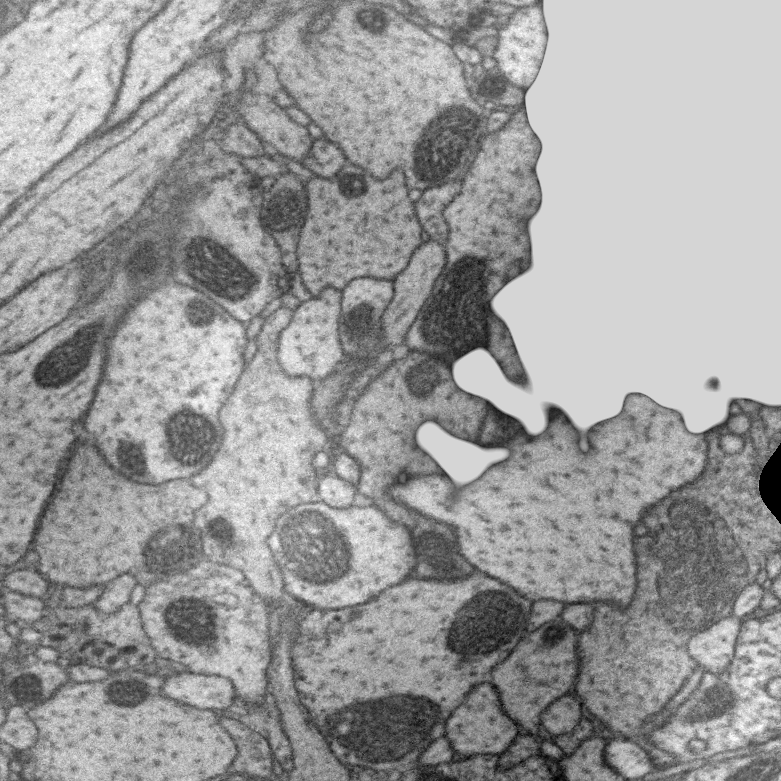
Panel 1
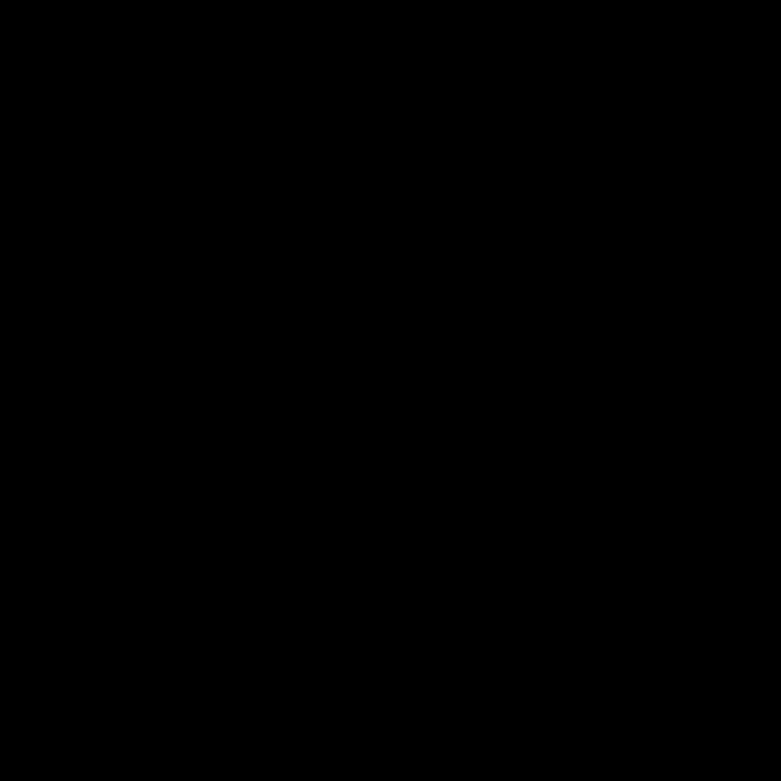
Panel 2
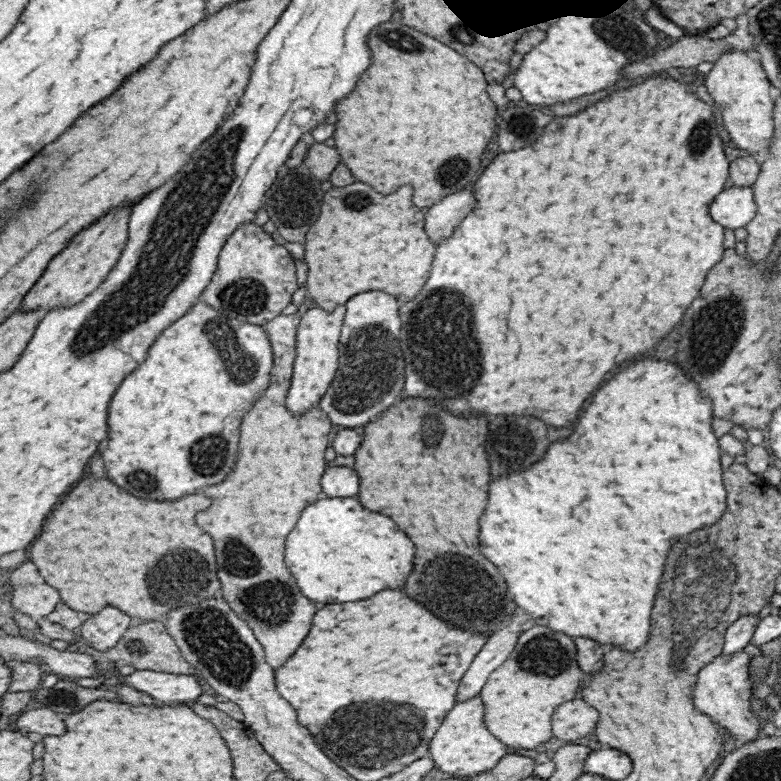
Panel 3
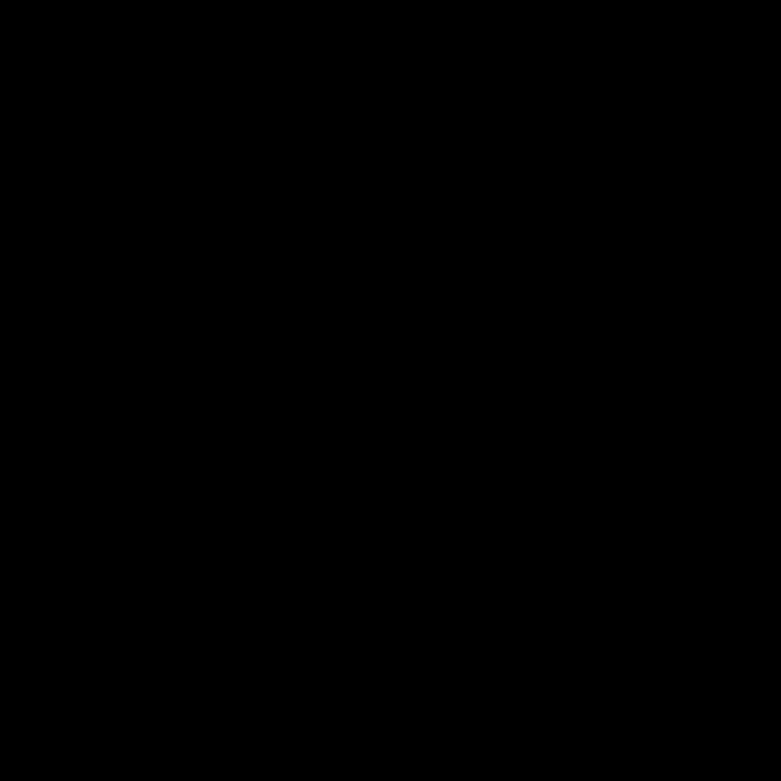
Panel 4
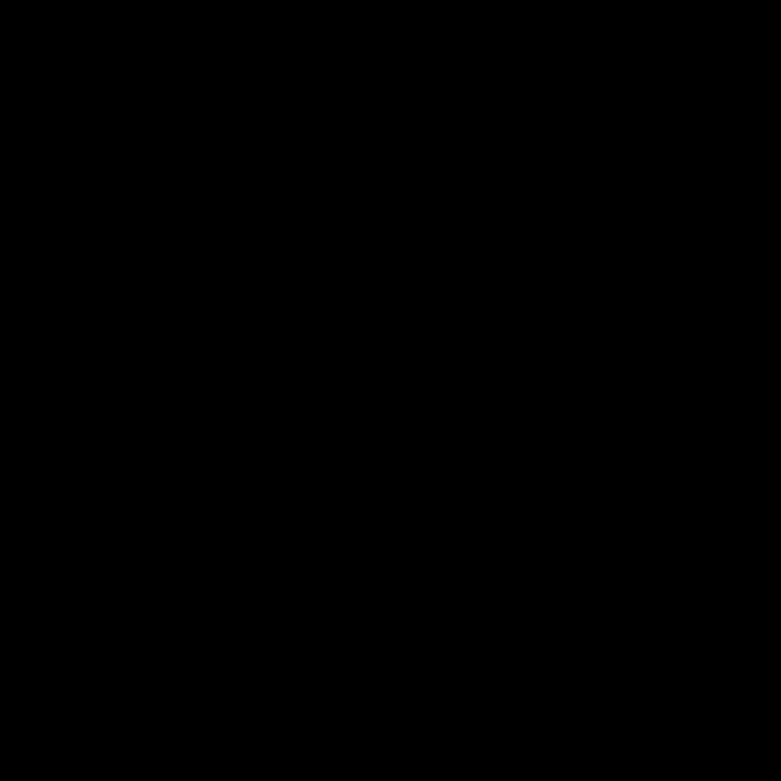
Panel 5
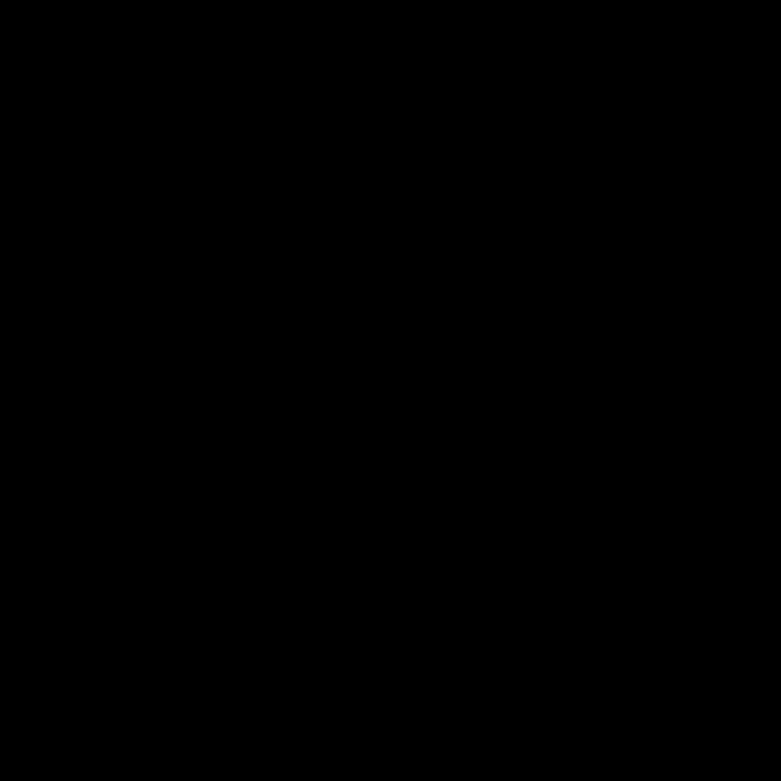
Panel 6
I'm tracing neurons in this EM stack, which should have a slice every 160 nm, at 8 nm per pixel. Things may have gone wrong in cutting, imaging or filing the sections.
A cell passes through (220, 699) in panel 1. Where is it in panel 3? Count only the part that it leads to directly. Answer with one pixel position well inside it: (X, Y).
(170, 689)

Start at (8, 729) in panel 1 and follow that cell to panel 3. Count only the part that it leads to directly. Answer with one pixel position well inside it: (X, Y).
(46, 722)

